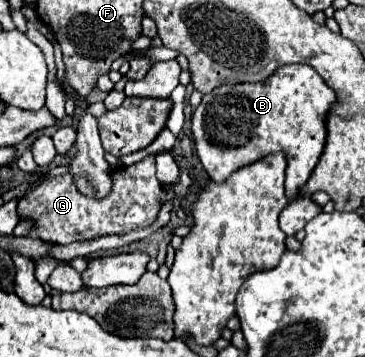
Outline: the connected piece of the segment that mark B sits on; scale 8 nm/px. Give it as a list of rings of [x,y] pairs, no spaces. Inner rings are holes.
[[[303,64],[281,66],[271,78],[257,84],[223,84],[205,94],[193,110],[191,136],[195,152],[209,178],[223,182],[241,166],[283,150],[289,162],[285,192],[287,198],[295,198],[319,162],[327,136],[327,114],[335,102],[335,92],[311,66]]]

